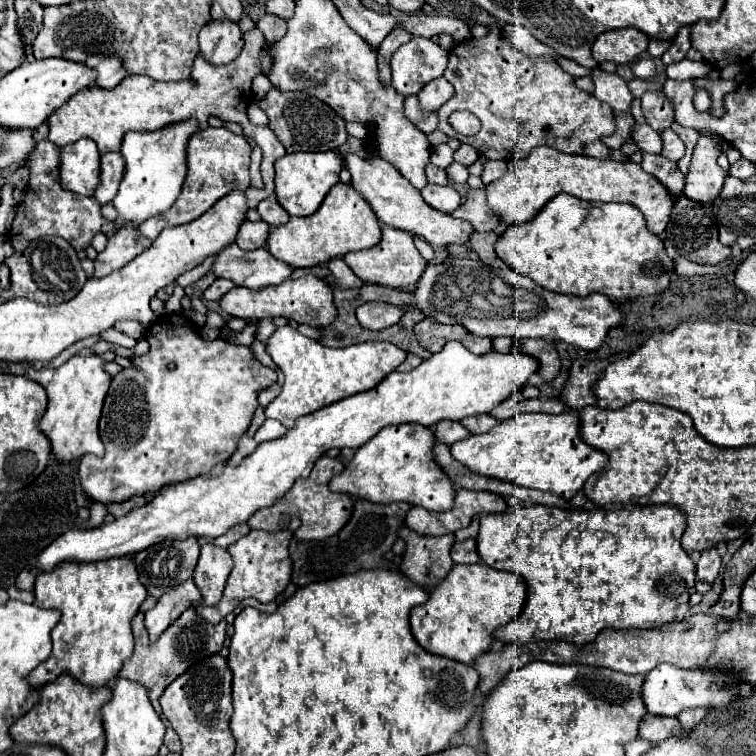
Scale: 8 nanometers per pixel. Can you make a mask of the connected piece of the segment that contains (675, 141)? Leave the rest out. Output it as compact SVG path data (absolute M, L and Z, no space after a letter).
M665 129L661 133L661 139L663 139L663 157L671 159L671 161L679 161L685 153L685 145L683 141L677 137L677 133L673 133L673 129Z

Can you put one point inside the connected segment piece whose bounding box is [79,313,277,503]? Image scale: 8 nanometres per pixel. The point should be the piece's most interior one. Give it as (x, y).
(159, 426)

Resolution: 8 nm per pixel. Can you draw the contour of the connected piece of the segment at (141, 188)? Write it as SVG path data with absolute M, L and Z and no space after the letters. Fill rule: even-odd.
M187 119L185 123L173 123L157 131L131 131L129 135L125 135L121 155L127 161L127 169L119 185L119 193L113 199L113 205L119 211L119 217L115 221L117 227L129 221L139 227L141 221L165 213L175 203L187 175L187 141L197 131L197 119Z

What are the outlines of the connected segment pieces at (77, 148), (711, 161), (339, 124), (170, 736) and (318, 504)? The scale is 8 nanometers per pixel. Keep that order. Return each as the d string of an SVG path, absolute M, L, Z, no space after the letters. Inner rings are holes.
M79 139L73 145L61 149L61 187L79 195L93 195L93 187L97 185L97 175L101 175L101 153L91 139Z
M701 137L695 145L693 159L687 173L687 185L683 193L697 203L713 203L721 189L727 173L717 165L721 145L711 137Z
M271 87L271 91L259 101L261 109L269 117L269 127L283 143L287 153L297 151L337 151L345 141L345 121L321 99L313 99L303 91L279 91Z
M163 717L163 721L165 721L165 725L167 725L167 733L165 733L165 745L173 751L173 753L181 753L181 743L179 743L179 735L173 731L173 727L171 727L171 723Z
M323 455L321 459L317 459L311 475L307 479L297 479L295 485L291 487L291 491L287 491L275 505L271 505L269 509L261 509L257 511L247 523L251 529L263 529L263 531L281 531L287 529L289 519L295 515L301 519L301 527L297 533L299 541L321 541L327 539L331 535L335 535L337 531L341 531L341 527L349 521L351 513L353 513L353 497L351 495L339 495L329 491L329 481L335 477L335 473L341 473L345 467L339 459L331 459L327 455Z

